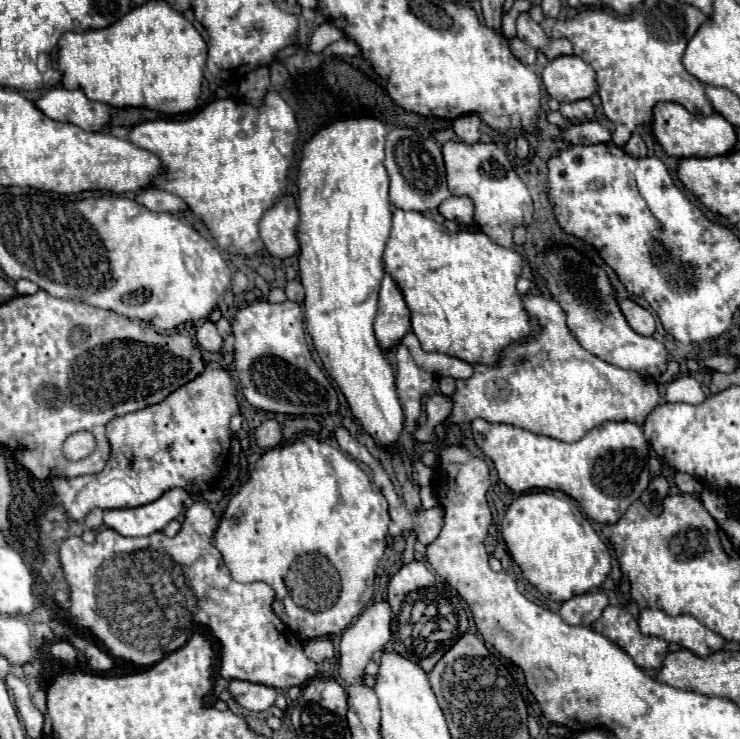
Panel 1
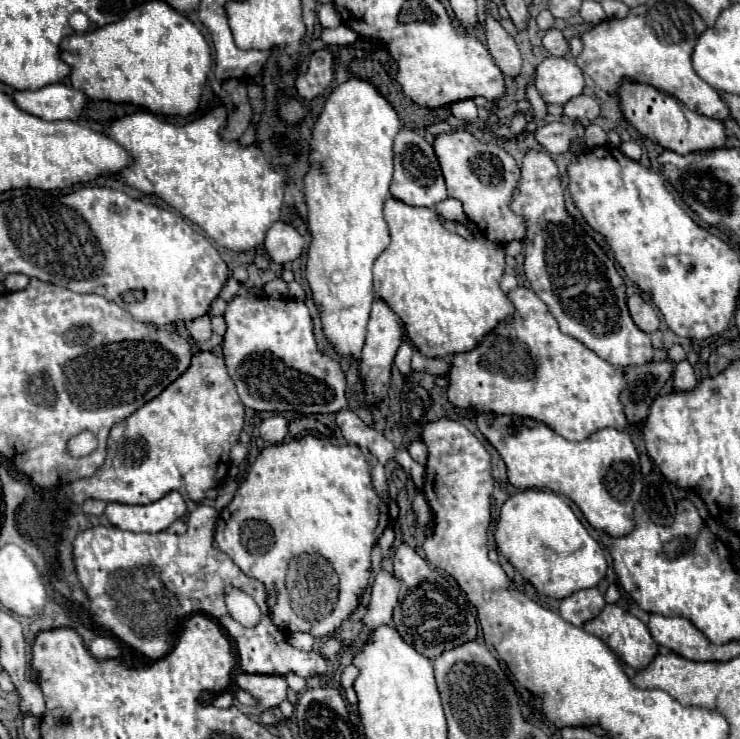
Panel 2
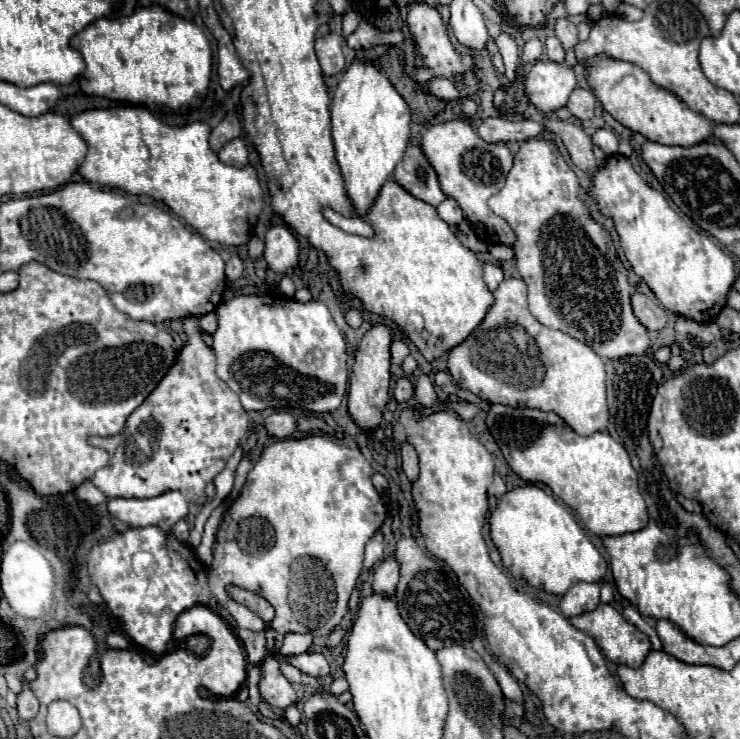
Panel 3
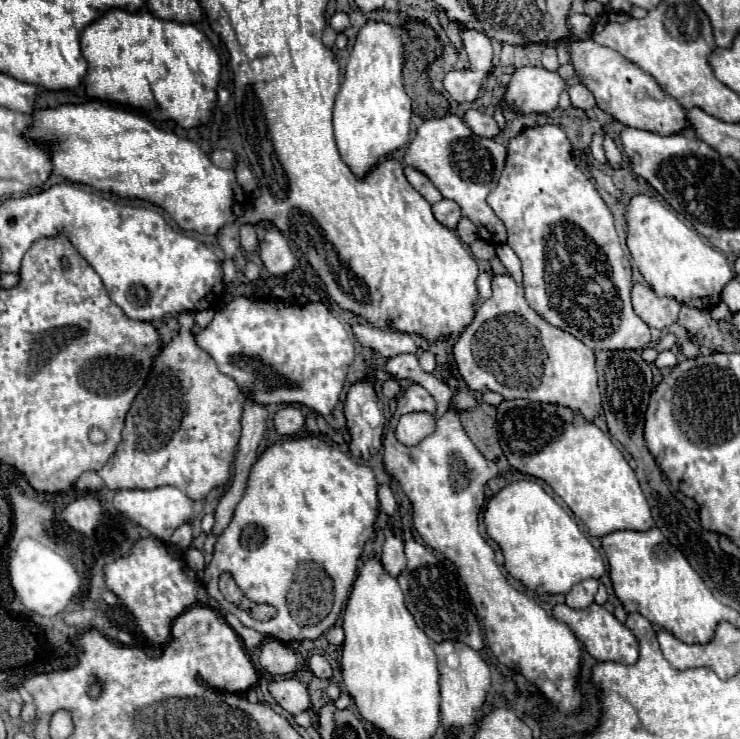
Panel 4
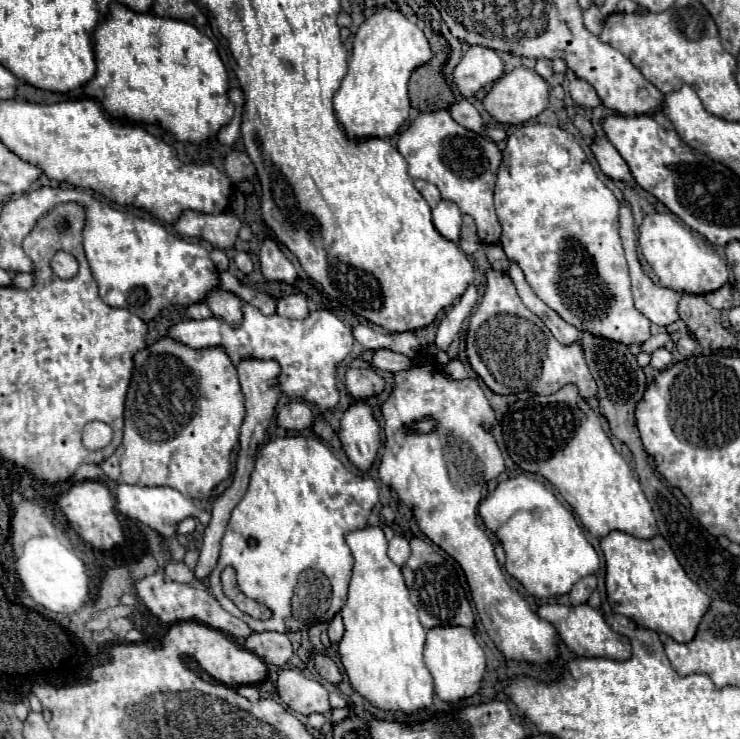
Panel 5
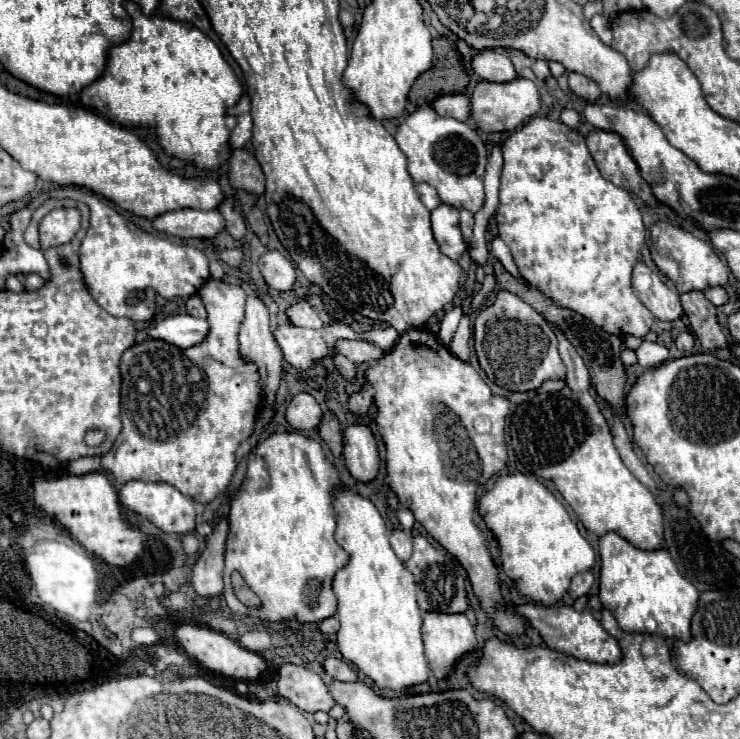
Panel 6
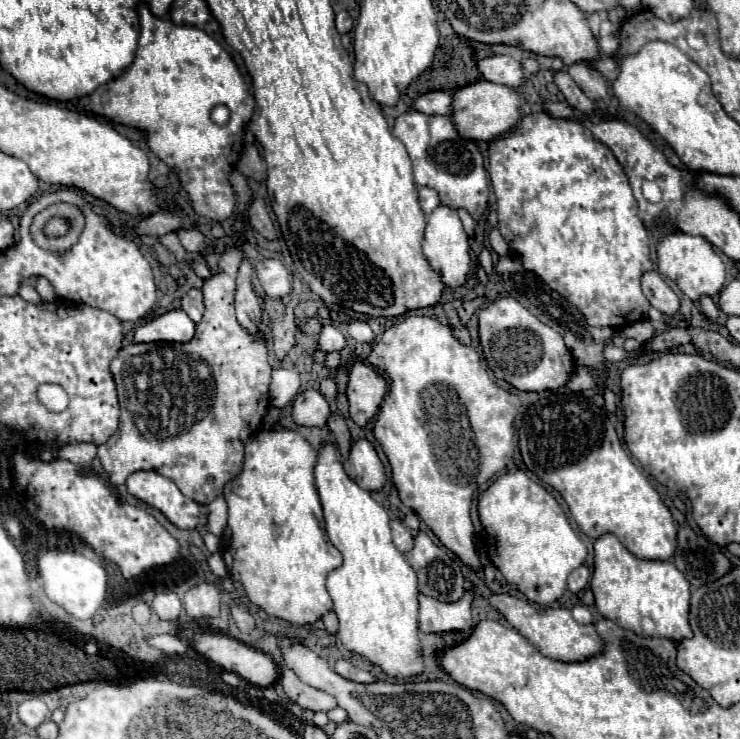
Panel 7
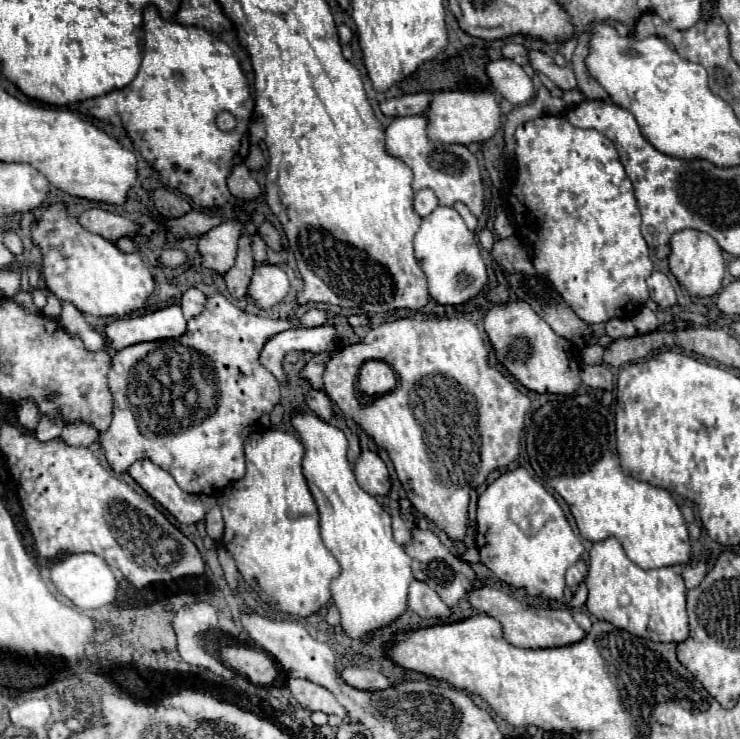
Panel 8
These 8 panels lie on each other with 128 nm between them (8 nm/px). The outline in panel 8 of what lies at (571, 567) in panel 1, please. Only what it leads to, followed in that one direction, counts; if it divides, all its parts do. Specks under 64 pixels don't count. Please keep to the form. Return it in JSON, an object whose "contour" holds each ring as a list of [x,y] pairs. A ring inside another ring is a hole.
{"contour":[[[526,468],[502,474],[478,498],[476,546],[482,562],[502,582],[546,600],[562,600],[566,568],[584,552],[556,498]]]}

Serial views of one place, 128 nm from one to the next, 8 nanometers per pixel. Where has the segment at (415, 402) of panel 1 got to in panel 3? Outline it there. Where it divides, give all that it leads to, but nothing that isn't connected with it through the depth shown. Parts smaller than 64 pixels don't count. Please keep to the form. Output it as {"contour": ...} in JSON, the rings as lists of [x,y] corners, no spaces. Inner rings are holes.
{"contour":[[[392,340],[392,344],[390,344],[390,358],[392,358],[394,364],[402,364],[402,360],[404,360],[408,354],[410,354],[410,348],[408,348],[406,342],[402,342],[402,340]]]}

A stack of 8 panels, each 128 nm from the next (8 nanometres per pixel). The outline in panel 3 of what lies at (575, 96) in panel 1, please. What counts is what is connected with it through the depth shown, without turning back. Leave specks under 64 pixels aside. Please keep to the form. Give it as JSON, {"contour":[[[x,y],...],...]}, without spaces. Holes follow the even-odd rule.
{"contour":[[[538,60],[524,76],[524,94],[542,114],[550,114],[566,106],[568,96],[576,88],[576,76],[558,62]]]}

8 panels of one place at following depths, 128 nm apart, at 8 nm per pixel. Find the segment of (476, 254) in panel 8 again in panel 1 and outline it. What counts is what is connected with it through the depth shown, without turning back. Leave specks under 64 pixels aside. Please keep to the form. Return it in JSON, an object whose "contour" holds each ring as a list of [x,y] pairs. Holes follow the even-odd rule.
{"contour":[[[450,196],[440,204],[438,210],[446,220],[454,220],[462,226],[468,226],[474,222],[474,206],[470,198],[464,198],[464,196]]]}

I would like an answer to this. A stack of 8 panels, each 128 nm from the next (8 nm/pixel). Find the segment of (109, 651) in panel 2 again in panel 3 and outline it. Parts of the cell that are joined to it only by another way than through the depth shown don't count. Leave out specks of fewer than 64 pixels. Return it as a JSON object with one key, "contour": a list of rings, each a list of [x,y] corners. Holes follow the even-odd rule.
{"contour":[[[111,633],[106,638],[106,646],[108,648],[120,648],[122,650],[122,648],[128,648],[130,646],[130,638],[123,633]]]}

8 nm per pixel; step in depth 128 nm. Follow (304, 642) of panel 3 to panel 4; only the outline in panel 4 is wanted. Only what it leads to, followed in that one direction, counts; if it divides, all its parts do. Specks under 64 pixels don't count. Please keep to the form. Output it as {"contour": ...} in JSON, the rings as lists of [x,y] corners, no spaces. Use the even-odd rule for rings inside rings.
{"contour":[[[298,678],[274,680],[270,684],[270,694],[284,710],[288,710],[294,716],[300,712],[306,712],[310,708],[310,692],[308,692],[306,684],[300,682]]]}

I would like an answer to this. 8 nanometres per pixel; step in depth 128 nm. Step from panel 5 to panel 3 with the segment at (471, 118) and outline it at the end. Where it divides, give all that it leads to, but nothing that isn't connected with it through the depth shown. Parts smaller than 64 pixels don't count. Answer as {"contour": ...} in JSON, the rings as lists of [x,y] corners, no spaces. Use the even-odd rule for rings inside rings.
{"contour":[[[486,118],[478,126],[478,134],[486,142],[522,142],[540,138],[544,134],[544,126],[534,120],[510,122],[506,118]]]}

